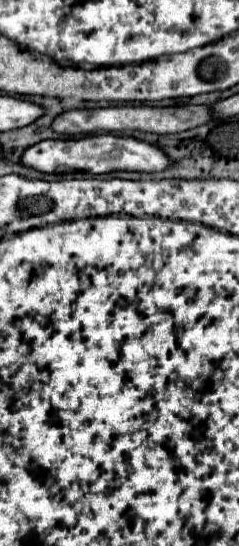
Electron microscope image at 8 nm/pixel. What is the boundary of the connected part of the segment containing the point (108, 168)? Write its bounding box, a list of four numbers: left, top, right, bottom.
[23,135,173,173]

